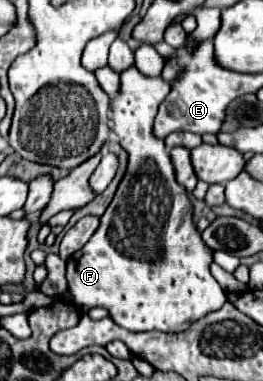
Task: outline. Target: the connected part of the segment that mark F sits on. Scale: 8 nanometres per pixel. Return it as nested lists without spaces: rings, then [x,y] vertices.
[[[132,66],[120,76],[120,96],[114,100],[112,130],[120,138],[120,146],[128,152],[128,168],[118,184],[118,190],[100,216],[100,226],[92,234],[90,242],[80,252],[68,258],[66,280],[72,304],[78,310],[90,310],[94,306],[106,308],[110,318],[130,332],[182,332],[188,330],[198,318],[216,312],[224,306],[226,292],[220,288],[216,278],[210,274],[212,250],[200,238],[192,220],[192,202],[184,186],[176,182],[170,154],[166,152],[164,140],[154,136],[154,116],[158,106],[170,92],[170,84],[162,78],[148,78]]]

